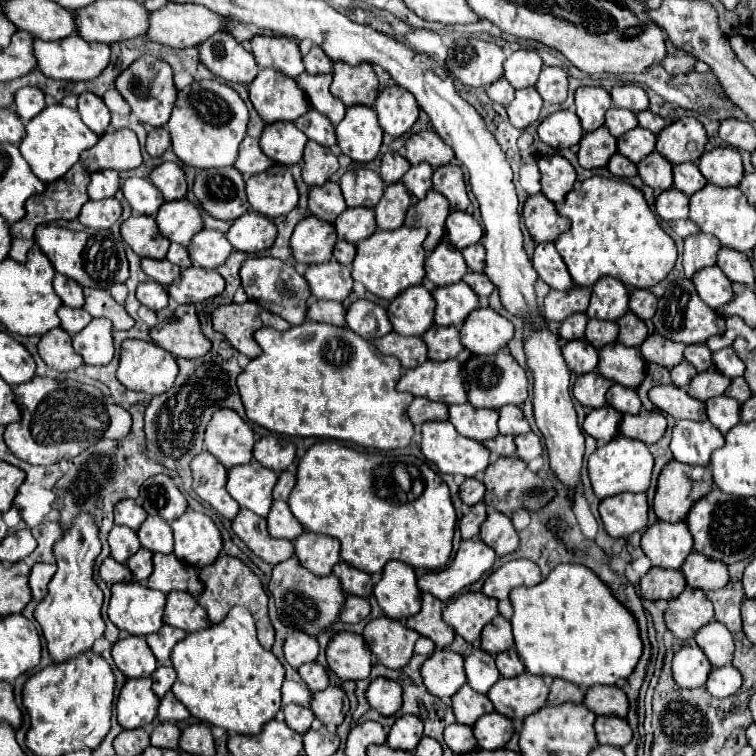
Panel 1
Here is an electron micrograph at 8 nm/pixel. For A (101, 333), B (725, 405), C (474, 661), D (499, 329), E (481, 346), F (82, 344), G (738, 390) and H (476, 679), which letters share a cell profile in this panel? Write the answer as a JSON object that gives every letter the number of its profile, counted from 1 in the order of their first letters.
{"A":1,"B":2,"C":3,"D":4,"E":4,"F":1,"G":5,"H":3}

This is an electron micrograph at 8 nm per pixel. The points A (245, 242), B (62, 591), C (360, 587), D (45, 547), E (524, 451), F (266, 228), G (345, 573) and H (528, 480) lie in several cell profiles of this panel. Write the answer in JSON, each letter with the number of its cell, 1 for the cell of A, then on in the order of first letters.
{"A":1,"B":2,"C":3,"D":4,"E":5,"F":1,"G":3,"H":6}

